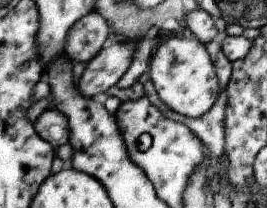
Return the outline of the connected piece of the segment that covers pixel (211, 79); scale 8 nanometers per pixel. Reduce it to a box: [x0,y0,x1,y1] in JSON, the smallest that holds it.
[148,36,217,117]

